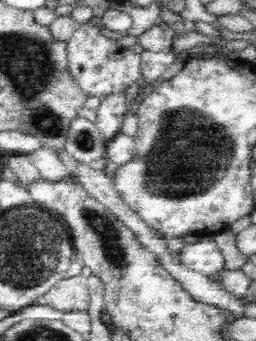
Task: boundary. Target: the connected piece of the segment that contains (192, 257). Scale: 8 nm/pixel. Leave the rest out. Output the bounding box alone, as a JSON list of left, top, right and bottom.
[176,235,224,276]

